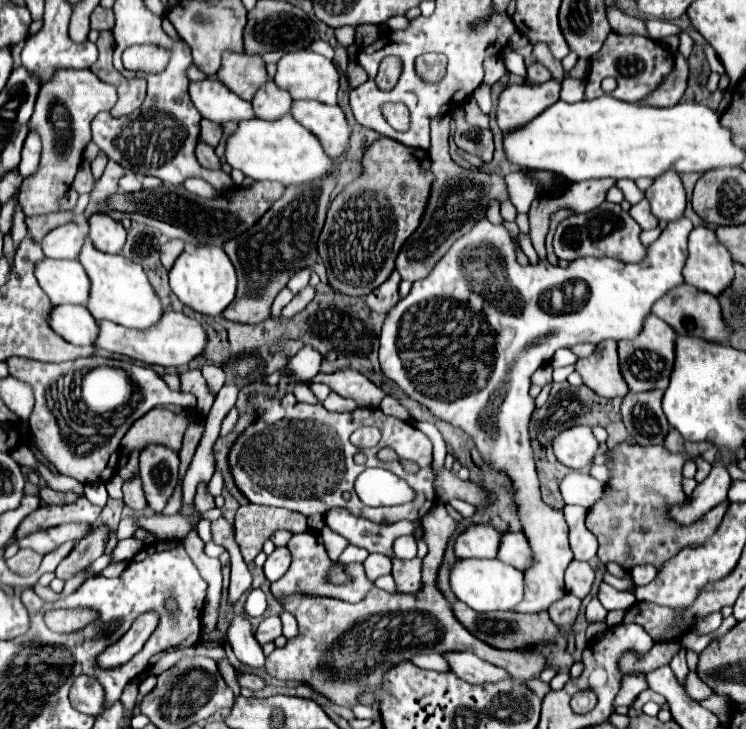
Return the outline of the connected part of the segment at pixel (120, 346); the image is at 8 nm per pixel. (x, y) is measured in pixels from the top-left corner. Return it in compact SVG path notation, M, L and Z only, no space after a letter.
M163 312L163 316L149 328L137 330L137 328L125 328L115 322L101 320L99 334L95 340L97 348L103 348L107 352L123 354L133 360L139 360L143 364L157 364L157 366L183 366L189 364L199 352L203 352L207 344L207 334L203 332L201 324L181 312Z

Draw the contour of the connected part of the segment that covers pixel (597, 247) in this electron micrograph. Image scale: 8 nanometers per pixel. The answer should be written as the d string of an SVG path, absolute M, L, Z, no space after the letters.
M603 202L599 208L583 214L573 214L565 218L553 238L553 248L559 260L575 260L583 256L611 256L623 262L639 262L647 254L647 248L639 240L639 224L631 218L629 212L623 212L619 204Z

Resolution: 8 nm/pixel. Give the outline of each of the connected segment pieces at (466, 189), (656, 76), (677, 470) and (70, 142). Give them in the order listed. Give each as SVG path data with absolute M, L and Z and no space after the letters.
M451 114L435 116L431 120L429 156L433 162L431 170L435 172L435 184L431 190L427 210L421 220L421 226L413 232L413 236L409 236L409 240L401 248L401 254L395 260L395 270L407 282L415 282L415 280L425 278L433 270L433 266L443 258L443 254L451 248L451 244L459 236L469 232L473 228L473 224L477 222L477 218L485 216L487 204L491 200L503 202L509 198L503 176L495 174L495 172L487 172L487 170L459 166L457 162L453 162L453 158L449 154L449 144L447 144L449 122L451 122Z
M611 30L603 48L589 60L589 74L585 80L585 98L591 100L591 98L603 96L601 82L603 78L613 76L617 80L617 88L611 92L611 96L623 102L639 102L641 98L645 98L651 90L659 86L659 82L671 72L673 66L675 66L673 54L667 52L663 44L639 34L623 36Z
M621 442L605 452L605 466L609 468L609 482L603 498L587 512L587 530L599 540L599 560L617 562L627 568L635 564L661 564L673 558L681 548L699 546L721 524L729 500L717 504L703 520L691 526L675 526L665 516L667 504L681 504L687 496L681 488L681 468L689 460L687 452L669 452L665 446L639 446Z
M59 70L55 72L53 80L39 90L29 128L39 132L43 140L43 152L37 172L27 176L19 188L19 204L25 216L59 212L61 198L69 190L83 160L83 150L91 140L91 120L99 112L111 110L115 102L117 90L111 84L99 80L91 70Z

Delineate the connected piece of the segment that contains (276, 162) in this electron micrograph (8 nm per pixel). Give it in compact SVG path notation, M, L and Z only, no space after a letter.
M291 114L279 120L243 120L225 142L225 160L253 180L277 180L285 186L305 184L333 170L333 160L323 152L319 140L307 132Z

